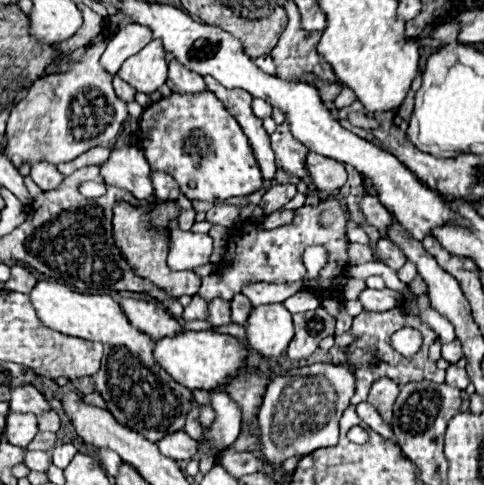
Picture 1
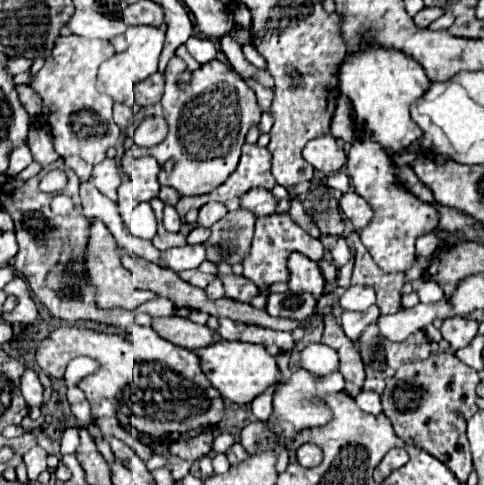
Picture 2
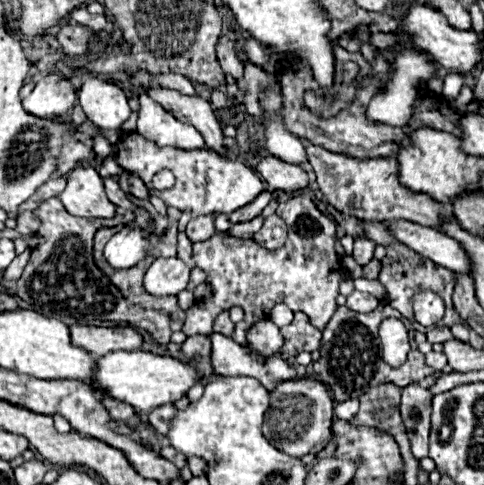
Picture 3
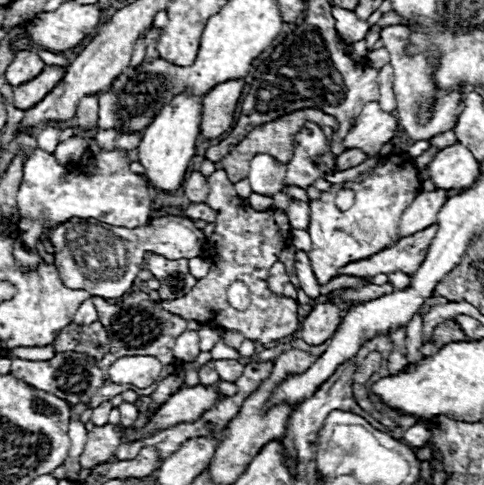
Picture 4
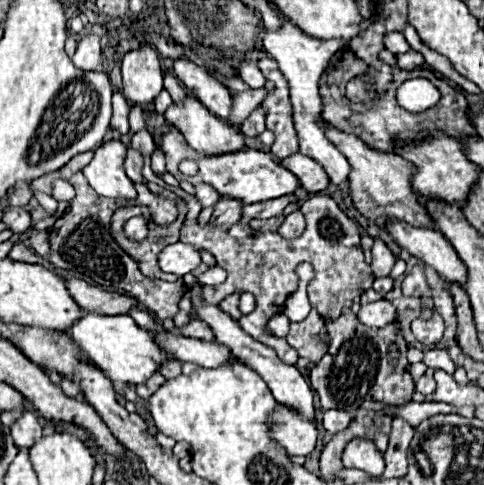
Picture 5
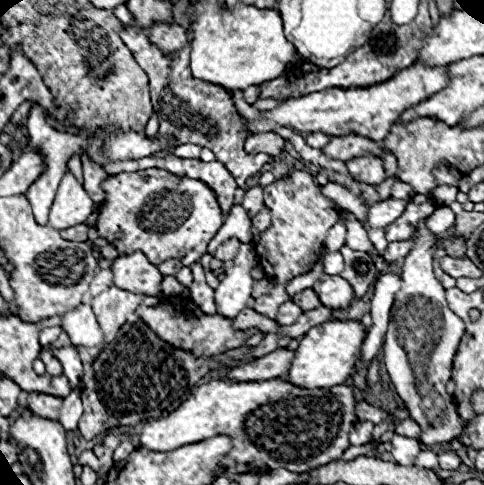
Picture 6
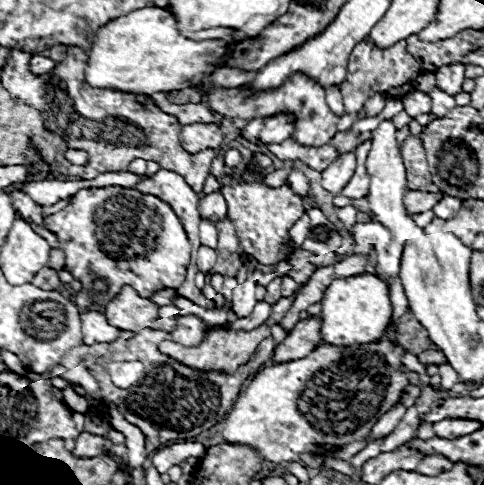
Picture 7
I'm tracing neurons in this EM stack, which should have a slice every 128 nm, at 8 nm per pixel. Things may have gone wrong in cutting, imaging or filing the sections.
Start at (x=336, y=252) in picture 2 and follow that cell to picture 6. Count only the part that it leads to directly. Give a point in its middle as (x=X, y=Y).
(x=357, y=239)

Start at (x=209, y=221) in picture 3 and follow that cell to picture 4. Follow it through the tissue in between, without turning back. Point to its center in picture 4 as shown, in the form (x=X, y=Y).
(x=297, y=214)

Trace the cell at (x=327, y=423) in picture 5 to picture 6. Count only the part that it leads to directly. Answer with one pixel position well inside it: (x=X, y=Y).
(x=469, y=285)

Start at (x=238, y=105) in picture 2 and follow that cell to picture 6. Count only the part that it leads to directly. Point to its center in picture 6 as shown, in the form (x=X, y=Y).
(x=165, y=215)

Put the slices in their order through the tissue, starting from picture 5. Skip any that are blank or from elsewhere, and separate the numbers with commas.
5, 3, 4, 1, 6, 7, 2

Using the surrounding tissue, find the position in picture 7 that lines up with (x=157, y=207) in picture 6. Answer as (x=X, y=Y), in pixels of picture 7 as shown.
(x=119, y=230)

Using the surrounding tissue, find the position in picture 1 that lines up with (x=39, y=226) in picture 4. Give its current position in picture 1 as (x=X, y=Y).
(x=281, y=465)

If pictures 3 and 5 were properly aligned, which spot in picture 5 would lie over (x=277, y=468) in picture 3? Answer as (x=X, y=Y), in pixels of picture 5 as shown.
(x=260, y=466)

